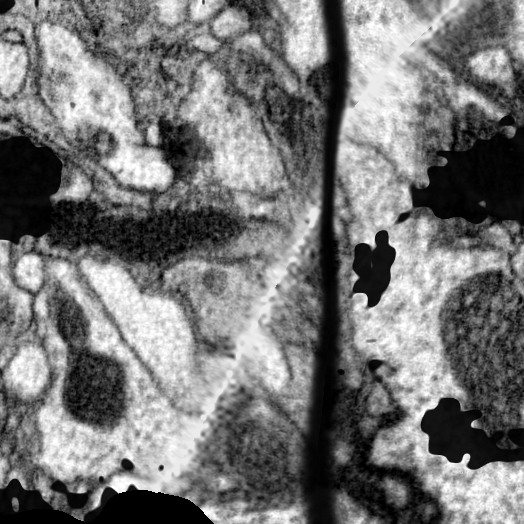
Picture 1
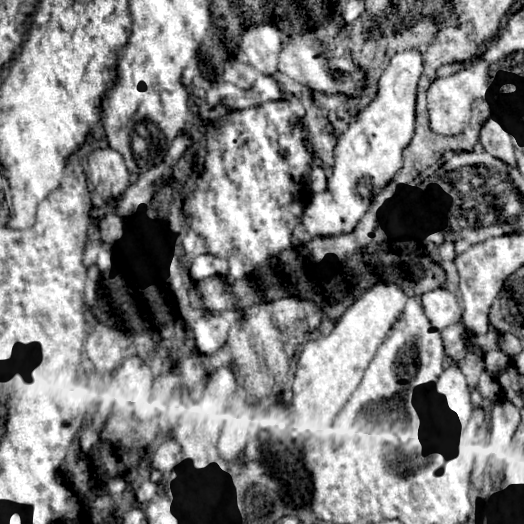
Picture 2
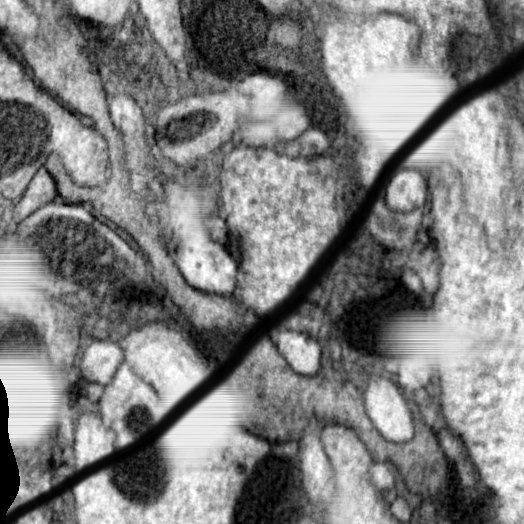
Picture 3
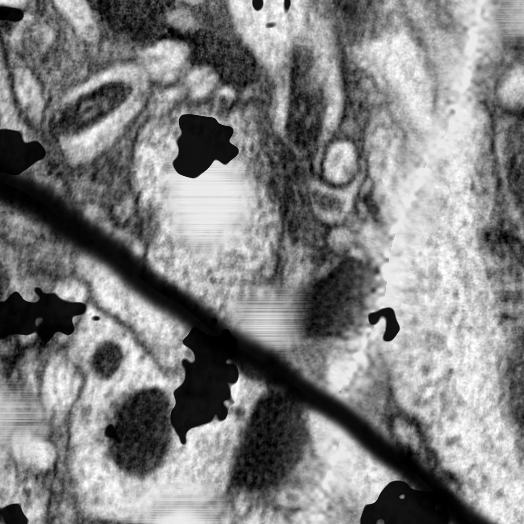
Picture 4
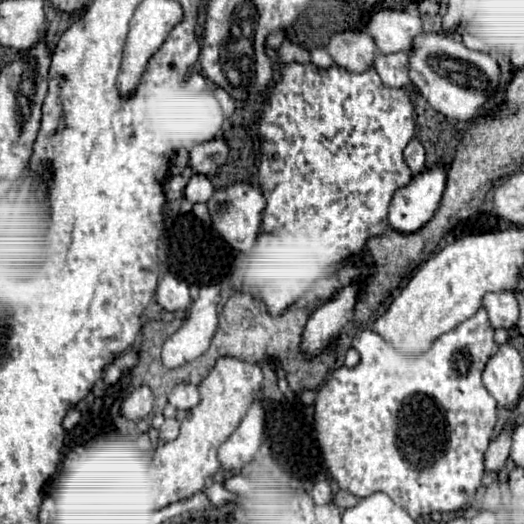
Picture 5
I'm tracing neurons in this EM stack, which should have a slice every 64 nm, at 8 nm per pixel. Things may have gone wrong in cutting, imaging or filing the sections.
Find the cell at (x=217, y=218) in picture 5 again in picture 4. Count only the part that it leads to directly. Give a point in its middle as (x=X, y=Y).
(x=300, y=261)

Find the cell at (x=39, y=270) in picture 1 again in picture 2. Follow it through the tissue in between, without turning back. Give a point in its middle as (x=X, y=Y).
(x=443, y=307)

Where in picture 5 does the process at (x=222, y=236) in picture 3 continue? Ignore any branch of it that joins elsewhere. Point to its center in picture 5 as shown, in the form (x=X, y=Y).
(x=414, y=155)

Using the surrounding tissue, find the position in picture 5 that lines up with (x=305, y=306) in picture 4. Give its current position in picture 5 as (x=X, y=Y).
(x=231, y=255)

